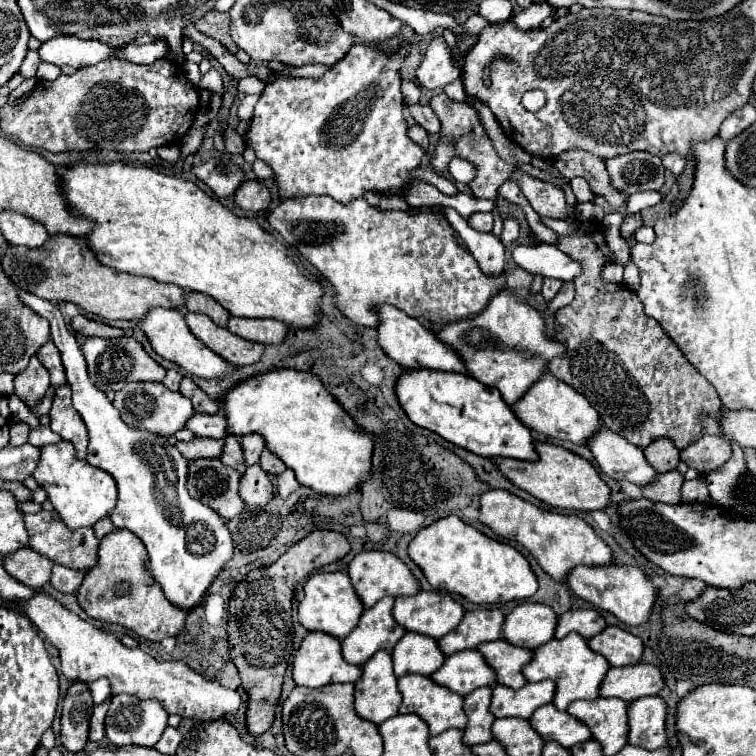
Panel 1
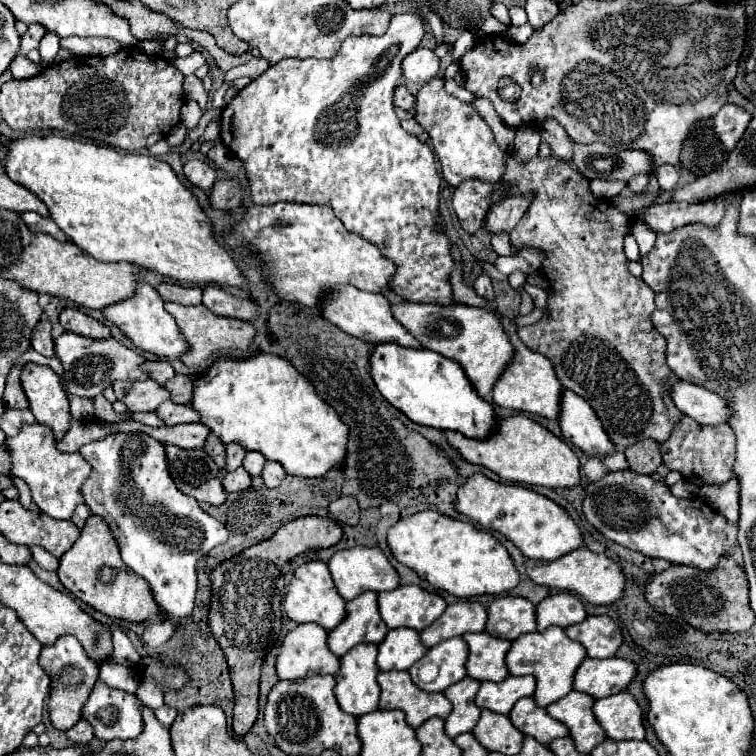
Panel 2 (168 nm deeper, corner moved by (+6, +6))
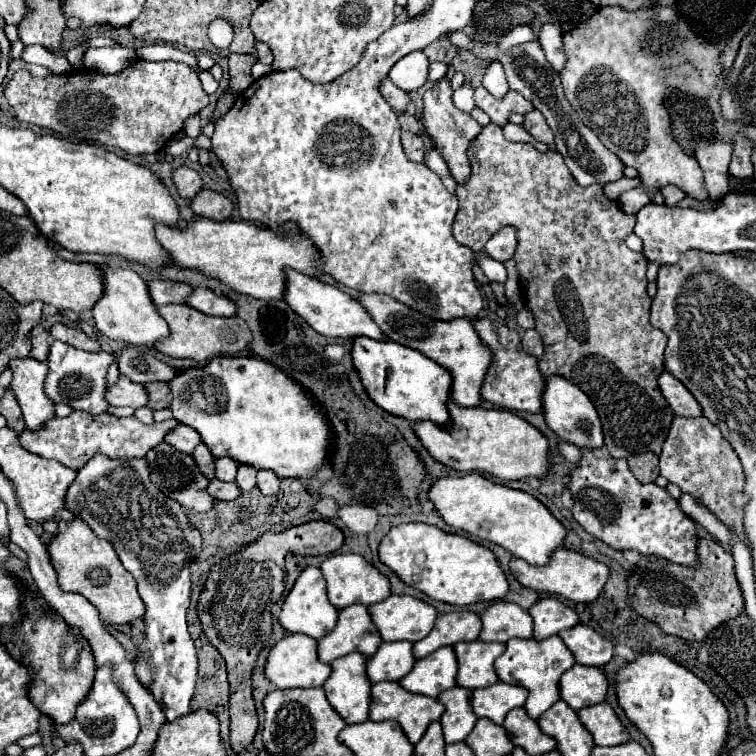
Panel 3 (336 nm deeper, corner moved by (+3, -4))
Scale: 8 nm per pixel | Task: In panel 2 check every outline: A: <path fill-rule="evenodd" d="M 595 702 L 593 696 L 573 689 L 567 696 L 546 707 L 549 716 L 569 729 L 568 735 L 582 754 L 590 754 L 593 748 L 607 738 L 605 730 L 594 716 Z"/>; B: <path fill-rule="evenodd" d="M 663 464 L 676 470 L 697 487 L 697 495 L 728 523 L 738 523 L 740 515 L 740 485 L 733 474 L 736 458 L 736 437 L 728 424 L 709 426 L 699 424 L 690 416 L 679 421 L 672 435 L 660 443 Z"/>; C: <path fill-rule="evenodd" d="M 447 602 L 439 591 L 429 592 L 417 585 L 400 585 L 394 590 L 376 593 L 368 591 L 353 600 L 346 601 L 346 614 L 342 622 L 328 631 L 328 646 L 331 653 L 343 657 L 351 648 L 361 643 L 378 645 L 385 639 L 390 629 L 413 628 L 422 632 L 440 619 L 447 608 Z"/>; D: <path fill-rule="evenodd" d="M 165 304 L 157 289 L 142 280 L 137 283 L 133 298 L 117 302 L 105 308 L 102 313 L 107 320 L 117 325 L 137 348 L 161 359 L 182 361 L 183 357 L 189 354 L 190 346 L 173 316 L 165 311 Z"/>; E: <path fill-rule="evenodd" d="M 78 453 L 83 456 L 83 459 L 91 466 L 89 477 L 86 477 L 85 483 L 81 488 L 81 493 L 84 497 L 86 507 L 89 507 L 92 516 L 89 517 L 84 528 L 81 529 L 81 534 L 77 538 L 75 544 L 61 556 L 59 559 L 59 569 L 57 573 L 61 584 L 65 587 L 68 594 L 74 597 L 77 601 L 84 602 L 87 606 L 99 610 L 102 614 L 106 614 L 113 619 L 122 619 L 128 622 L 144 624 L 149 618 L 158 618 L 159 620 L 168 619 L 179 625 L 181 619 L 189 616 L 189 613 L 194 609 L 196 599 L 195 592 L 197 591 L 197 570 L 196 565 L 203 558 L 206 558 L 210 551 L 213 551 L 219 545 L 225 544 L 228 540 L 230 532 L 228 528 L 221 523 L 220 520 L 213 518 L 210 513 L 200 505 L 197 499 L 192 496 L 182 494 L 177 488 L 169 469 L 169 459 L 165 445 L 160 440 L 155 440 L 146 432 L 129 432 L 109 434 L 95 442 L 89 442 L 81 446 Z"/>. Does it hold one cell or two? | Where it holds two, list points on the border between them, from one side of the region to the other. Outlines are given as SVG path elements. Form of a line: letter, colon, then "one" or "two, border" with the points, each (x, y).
A: one
B: two, border (734, 475), (722, 483), (704, 484), (697, 488)
C: two, border (378, 593), (378, 613), (389, 629)
D: one
E: two, border (92, 515), (98, 515), (105, 522), (120, 551), (121, 560), (148, 584), (166, 618)

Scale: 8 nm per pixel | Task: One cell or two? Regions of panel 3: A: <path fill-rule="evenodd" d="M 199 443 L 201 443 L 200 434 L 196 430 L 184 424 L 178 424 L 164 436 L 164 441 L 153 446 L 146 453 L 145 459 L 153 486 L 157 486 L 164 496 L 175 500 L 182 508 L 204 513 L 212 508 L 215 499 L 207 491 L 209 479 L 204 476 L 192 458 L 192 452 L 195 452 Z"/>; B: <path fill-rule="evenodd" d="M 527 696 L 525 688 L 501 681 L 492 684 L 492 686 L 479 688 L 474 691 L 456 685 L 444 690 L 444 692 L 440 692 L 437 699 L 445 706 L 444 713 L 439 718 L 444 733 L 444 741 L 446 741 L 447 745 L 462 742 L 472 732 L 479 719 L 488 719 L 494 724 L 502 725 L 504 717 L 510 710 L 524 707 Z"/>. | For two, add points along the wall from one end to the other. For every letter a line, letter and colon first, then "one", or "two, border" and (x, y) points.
A: two, border (164, 441), (178, 450), (191, 455)
B: two, border (472, 691), (471, 707), (479, 718)

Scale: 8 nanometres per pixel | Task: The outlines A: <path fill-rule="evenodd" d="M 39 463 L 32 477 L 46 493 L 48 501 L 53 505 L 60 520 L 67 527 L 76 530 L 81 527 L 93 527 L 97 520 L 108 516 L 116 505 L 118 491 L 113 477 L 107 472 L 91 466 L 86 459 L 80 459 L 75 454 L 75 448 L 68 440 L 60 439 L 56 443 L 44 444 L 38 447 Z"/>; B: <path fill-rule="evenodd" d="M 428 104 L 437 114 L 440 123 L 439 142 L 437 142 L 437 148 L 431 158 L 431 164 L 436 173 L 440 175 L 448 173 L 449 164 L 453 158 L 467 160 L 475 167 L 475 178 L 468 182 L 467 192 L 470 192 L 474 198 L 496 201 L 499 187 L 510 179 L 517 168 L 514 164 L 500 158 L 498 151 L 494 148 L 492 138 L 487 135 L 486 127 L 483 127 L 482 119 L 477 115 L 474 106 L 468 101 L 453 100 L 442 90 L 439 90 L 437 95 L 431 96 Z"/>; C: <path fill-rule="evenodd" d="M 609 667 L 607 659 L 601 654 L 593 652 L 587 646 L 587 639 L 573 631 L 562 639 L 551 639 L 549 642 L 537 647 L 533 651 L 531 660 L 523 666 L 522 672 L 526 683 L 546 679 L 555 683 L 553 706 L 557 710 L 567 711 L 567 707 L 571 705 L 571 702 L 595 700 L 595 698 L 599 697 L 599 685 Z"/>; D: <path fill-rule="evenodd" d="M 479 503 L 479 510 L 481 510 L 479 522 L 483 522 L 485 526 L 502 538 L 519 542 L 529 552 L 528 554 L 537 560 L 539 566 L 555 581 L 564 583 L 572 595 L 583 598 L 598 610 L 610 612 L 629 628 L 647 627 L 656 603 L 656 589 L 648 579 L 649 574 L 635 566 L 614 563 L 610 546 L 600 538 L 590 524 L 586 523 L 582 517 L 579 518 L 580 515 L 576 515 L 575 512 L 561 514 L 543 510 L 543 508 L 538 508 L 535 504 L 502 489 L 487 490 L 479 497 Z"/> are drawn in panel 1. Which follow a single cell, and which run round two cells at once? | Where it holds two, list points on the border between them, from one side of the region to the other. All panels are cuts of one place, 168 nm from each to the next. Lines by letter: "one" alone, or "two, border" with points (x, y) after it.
A: one
B: one
C: one
D: two, border (614, 563), (606, 565), (586, 565), (581, 563), (575, 565), (564, 577), (564, 582)

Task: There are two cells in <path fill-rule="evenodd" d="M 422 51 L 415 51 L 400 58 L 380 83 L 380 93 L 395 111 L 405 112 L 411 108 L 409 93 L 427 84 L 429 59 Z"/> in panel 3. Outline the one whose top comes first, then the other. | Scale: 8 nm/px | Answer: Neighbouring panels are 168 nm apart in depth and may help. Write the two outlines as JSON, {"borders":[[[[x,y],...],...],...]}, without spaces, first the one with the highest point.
{"borders":[[[[415,51],[400,58],[388,72],[387,78],[404,92],[413,92],[427,84],[429,59],[422,51]]],[[[384,78],[380,83],[380,93],[395,111],[405,112],[411,108],[411,97],[409,92],[404,92],[394,85],[392,80]]]]}

